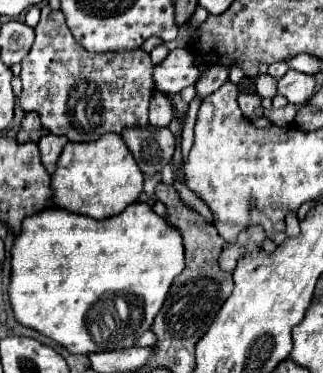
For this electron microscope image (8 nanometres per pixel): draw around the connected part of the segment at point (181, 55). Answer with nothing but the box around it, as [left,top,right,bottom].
[153,49,199,93]

